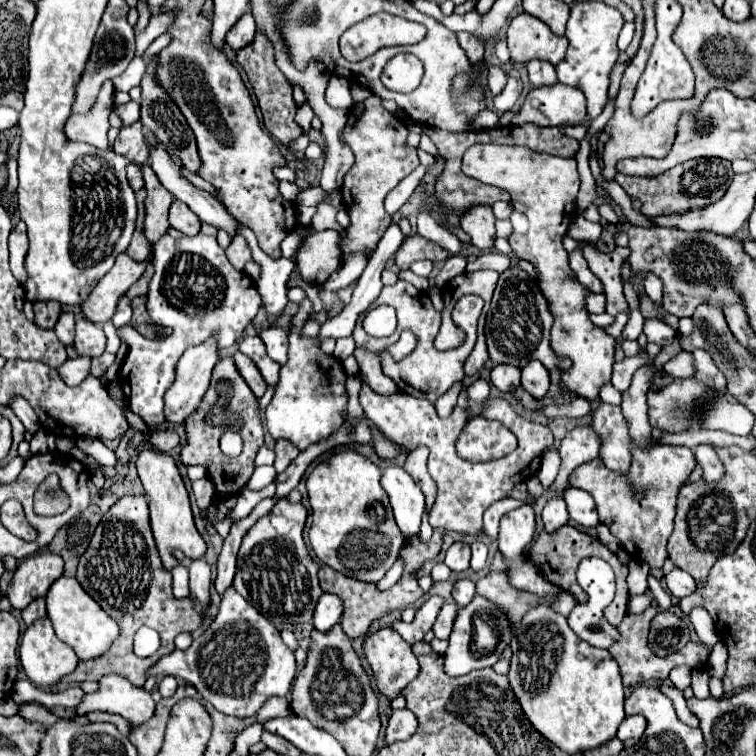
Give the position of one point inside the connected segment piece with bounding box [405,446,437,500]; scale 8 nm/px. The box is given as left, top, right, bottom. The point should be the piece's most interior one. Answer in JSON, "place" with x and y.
{"place":[416,466]}

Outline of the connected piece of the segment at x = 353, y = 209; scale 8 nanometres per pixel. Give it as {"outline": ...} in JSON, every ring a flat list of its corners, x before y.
{"outline":[[371,96,363,104,357,104,349,110,349,120,345,124,343,138,355,154,355,164,345,174,341,186,343,204,351,218,349,226,339,238,339,250,345,256,365,254,369,258,373,248,377,246,377,240,391,224,391,216,385,212,383,200,407,174,411,174,419,166,415,148,405,148,407,134,409,132,405,124,391,112,387,112,377,96]]}

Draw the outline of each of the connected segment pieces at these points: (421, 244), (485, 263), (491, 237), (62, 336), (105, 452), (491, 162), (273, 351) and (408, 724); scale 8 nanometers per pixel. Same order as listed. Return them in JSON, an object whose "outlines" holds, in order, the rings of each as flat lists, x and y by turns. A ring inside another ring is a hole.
{"outlines":[[[411,236,407,238,401,248,395,254,395,264,399,266,399,270,407,270,411,262,415,260,431,260,431,262,441,262,449,256,447,250,443,250,441,246,427,242,421,236]],[[491,252,491,254,483,254,483,256,479,256,475,262,467,264,465,274,475,272,475,270,487,270,487,268,493,268,493,270,497,270,497,272,503,272,503,270,507,270,509,266,511,266,511,260,509,260,507,256,497,254,497,252]],[[477,206,473,212,467,212,461,216,461,228,465,234,469,234,471,244,489,250,495,242,495,216,491,212,491,206]],[[63,312,53,330,55,330,55,334,57,334,57,338,63,346,71,346,73,344,73,334,75,334,75,316,73,316,73,312]],[[81,437,78,442,76,439,76,445,102,465,114,466,117,462,115,453,99,439]],[[475,144,465,152,463,172,487,186,511,192,511,202,515,206,521,206,523,214,529,218,529,232,523,236,511,234,509,244,519,258,531,262,537,270,537,286,553,314,553,352,559,358,571,358,573,362,571,368,561,370,559,392,577,394,581,398,587,398,589,402,599,400,599,390,611,382,611,372,615,364,615,338,591,322,585,306,589,290,577,280,575,272,569,268,567,252,561,242,573,220,575,198,581,184,575,158,537,154,521,146,507,148,495,144]],[[265,328,259,338,267,346,267,354,279,366,287,364,287,330,283,328]],[[407,708,395,710,389,718,385,742,393,744,399,740,409,740,415,734,415,730,417,730,417,718,413,718,413,712,409,712]]]}

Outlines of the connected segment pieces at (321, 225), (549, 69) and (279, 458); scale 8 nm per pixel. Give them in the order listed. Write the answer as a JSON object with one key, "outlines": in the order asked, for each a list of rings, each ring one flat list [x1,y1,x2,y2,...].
{"outlines":[[[321,200,321,202,317,204,317,212,315,212,315,216,311,218,311,222,309,222,309,224,301,224,301,226,305,226,305,228,309,230,309,234,315,234,315,232,327,230,327,228,333,228,333,230,337,230,337,232,343,232,343,228,335,222,335,212,337,212,337,210,335,210,329,202]],[[545,60,527,62,527,72,529,72,529,78,531,78,533,86,549,86,549,84,557,82,555,66,545,62]],[[277,440,277,444,275,444,275,462,273,462,275,470,277,472,283,472,289,466,289,462,293,462,293,458,297,454,299,454,299,450,291,442]]]}

